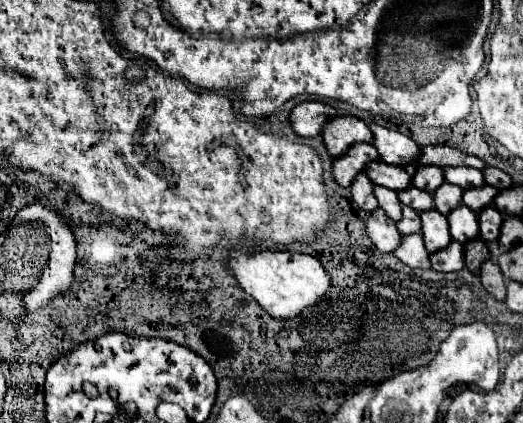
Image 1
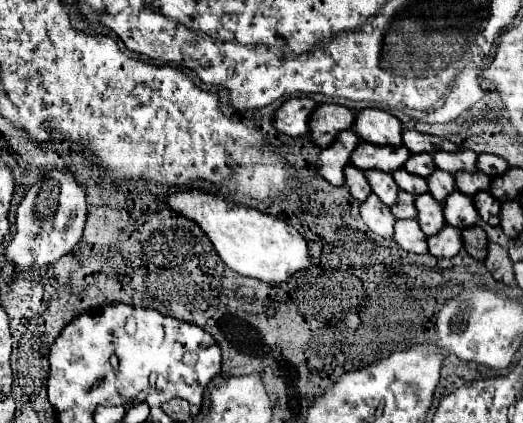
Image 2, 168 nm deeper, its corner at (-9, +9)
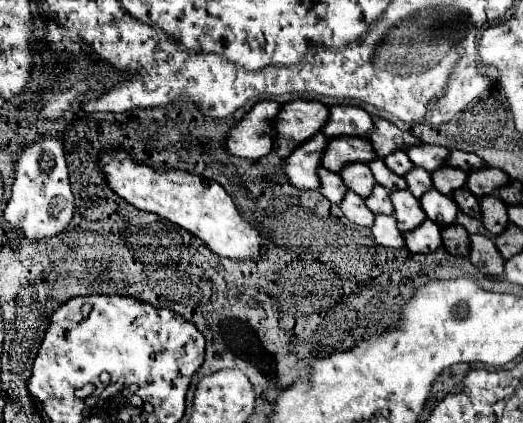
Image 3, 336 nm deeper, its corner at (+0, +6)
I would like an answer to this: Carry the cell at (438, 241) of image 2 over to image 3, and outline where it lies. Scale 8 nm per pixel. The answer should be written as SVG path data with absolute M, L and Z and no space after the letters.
M426 219L418 229L404 233L404 237L406 237L406 247L412 253L434 253L438 247L442 247L442 231L430 219Z

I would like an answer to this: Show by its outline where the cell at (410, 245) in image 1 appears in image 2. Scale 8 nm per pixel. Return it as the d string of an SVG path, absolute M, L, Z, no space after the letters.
M397 220L393 240L409 252L415 252L415 254L427 252L427 236L419 228L417 220Z

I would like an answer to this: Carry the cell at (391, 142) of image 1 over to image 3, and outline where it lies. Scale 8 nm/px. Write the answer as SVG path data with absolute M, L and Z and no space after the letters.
M334 105L330 107L330 125L322 129L326 137L368 137L374 129L374 119L360 107Z

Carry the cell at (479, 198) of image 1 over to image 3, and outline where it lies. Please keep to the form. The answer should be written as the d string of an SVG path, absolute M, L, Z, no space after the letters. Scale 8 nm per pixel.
M446 165L444 169L438 169L432 173L432 181L434 181L434 189L444 193L444 195L452 195L456 189L466 187L466 173L462 173L462 169L454 169L450 165Z

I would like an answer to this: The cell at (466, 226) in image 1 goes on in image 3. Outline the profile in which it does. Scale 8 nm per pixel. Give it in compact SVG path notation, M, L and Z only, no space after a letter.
M430 189L426 195L422 195L420 205L422 205L426 217L432 219L440 227L452 225L456 221L458 211L460 211L456 201L452 201L450 195L444 195L444 193L436 191L436 189Z

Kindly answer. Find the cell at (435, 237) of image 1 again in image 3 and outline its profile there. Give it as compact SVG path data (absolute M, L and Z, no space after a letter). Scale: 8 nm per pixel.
M394 191L394 193L390 193L390 199L394 203L398 229L402 233L412 231L412 229L416 229L416 227L420 227L424 223L426 213L420 207L420 201L414 199L414 195L410 191Z

